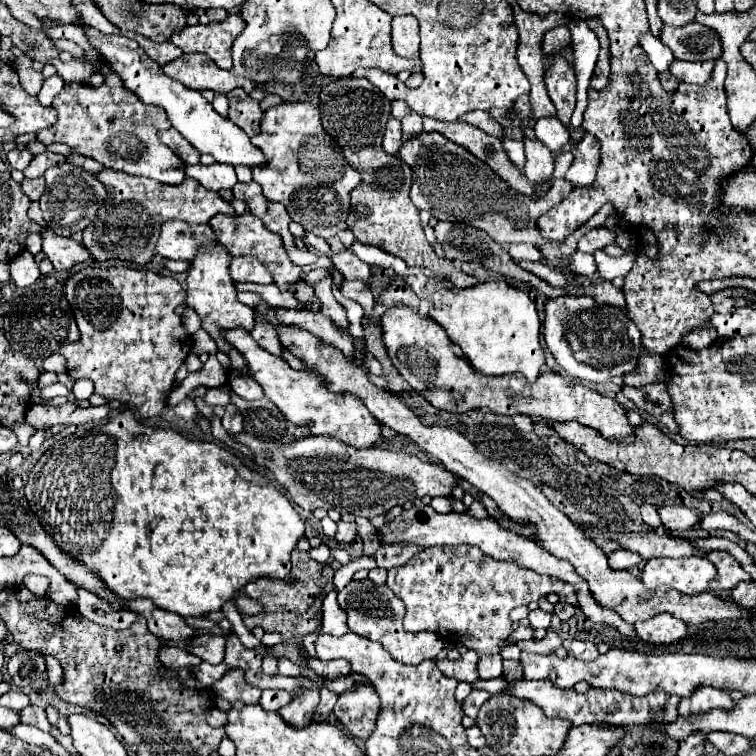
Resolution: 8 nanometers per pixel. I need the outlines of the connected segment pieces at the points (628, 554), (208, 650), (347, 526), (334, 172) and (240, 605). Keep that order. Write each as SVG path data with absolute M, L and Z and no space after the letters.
M618 548L614 550L610 556L608 556L608 564L614 568L614 570L628 570L636 564L640 564L642 558L640 554L632 552L632 550L624 550L624 548Z
M204 632L192 638L192 642L188 644L188 652L202 658L208 664L220 664L224 660L224 636L222 634L212 634L212 632Z
M340 520L338 522L338 532L336 532L336 540L338 542L350 542L356 538L356 522L344 522Z
M308 102L280 104L268 108L262 116L260 134L252 138L268 162L268 168L252 168L254 182L258 182L268 200L286 206L290 218L312 230L316 236L330 238L344 232L350 210L350 192L360 184L360 172L352 168L342 148L324 132L320 110Z
M242 590L236 594L236 598L234 598L234 604L236 604L236 608L238 608L238 612L240 612L242 616L260 614L260 610L262 610L260 602L256 602L254 598L248 598L248 596L246 596Z

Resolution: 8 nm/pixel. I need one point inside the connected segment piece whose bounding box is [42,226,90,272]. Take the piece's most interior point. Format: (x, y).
(65, 252)

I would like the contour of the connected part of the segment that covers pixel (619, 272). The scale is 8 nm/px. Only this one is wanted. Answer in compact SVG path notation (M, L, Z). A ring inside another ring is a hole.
M602 250L594 254L596 258L596 266L598 266L598 274L604 280L614 280L616 276L626 276L634 264L634 254L630 256L620 256L620 258L610 258L606 256Z

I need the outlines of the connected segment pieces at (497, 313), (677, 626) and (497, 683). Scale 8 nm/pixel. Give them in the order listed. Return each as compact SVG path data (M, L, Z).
M354 242L350 248L368 266L380 266L384 270L394 270L404 278L404 282L414 288L420 298L432 300L430 318L436 320L448 334L448 338L458 344L470 364L486 376L500 376L510 372L520 372L528 382L536 382L544 366L544 350L540 346L540 318L530 296L506 284L504 280L482 282L472 288L456 288L448 280L438 278L428 268L408 268L398 256L390 256L380 248Z
M658 614L648 622L636 622L634 628L638 638L652 644L670 644L686 636L686 624L672 618L672 614Z
M492 678L492 680L476 680L472 686L486 690L490 694L506 694L506 688L510 686L510 682L506 682L506 678Z

